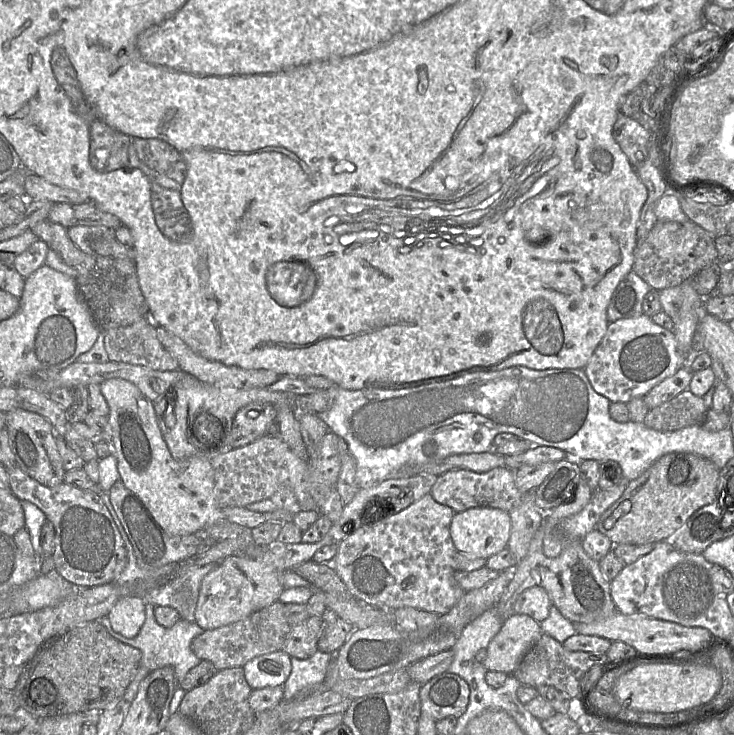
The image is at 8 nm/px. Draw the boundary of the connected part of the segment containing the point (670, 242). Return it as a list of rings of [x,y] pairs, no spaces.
[[[690,220],[684,223],[657,221],[643,240],[637,240],[633,271],[647,282],[651,289],[663,290],[679,286],[717,261],[715,236],[717,235],[710,234]]]

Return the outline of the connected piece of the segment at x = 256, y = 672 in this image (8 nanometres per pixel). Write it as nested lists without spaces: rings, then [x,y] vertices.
[[[279,650],[251,659],[243,669],[245,680],[252,690],[280,687],[291,673],[291,657]]]

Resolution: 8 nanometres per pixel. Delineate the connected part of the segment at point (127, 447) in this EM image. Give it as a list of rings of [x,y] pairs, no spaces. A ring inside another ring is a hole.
[[[111,378],[101,383],[100,389],[109,407],[108,420],[120,480],[143,502],[158,525],[172,535],[190,535],[225,521],[215,496],[210,459],[199,456],[174,459],[163,438],[152,401],[132,382]]]

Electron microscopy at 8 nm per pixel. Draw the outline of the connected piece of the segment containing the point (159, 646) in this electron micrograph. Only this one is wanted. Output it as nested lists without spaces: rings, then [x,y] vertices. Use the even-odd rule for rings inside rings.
[[[146,604],[146,619],[139,634],[134,638],[126,638],[113,630],[108,618],[101,619],[101,624],[115,639],[133,646],[142,652],[140,668],[147,668],[149,671],[155,671],[162,667],[172,667],[175,672],[175,678],[178,684],[170,702],[169,712],[175,714],[178,712],[180,703],[185,695],[185,691],[179,687],[179,683],[184,679],[186,674],[198,665],[201,660],[194,654],[191,649],[191,643],[204,630],[196,623],[181,619],[173,627],[165,628],[157,623],[154,615],[155,606]]]

